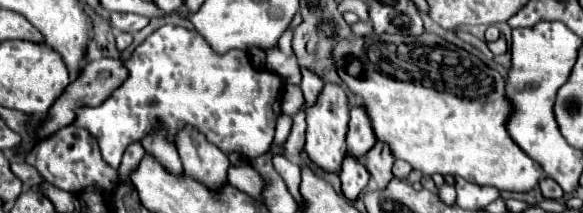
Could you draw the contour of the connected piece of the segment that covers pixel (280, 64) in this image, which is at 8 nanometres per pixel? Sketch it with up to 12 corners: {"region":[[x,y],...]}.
{"region":[[292,33],[266,53],[266,67],[286,85],[300,85],[302,73],[292,53]]}

